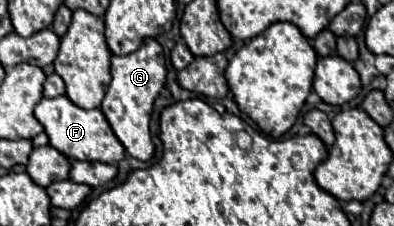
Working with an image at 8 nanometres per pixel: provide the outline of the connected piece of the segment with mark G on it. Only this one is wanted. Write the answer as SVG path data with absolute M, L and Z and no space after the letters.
M146 39L144 45L124 57L112 57L112 83L102 101L102 113L106 115L116 137L134 159L148 161L154 153L154 143L150 135L150 113L158 93L166 83L166 61L162 47L156 39Z

